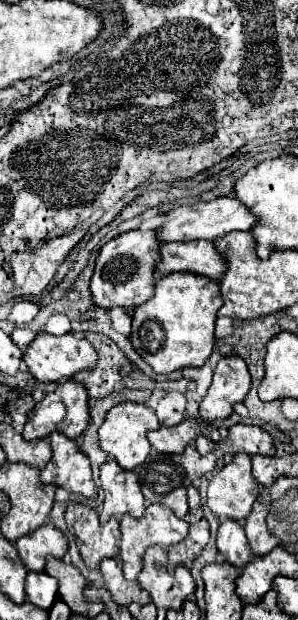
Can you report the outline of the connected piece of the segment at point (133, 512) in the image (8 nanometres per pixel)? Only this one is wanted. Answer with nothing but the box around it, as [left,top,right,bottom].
[99,460,145,524]

